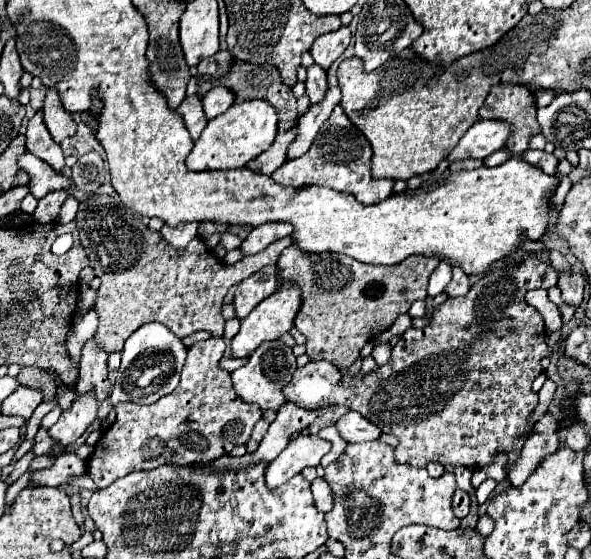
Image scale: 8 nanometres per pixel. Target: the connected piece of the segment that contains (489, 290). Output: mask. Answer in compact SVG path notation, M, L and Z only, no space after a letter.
M529 257L519 265L511 265L511 275L505 267L495 269L483 275L465 297L449 297L445 303L435 307L429 325L423 329L409 327L393 347L391 359L371 373L367 383L363 383L363 375L341 377L337 383L331 383L331 363L309 361L293 373L293 379L283 387L283 395L287 401L305 409L319 409L335 403L361 413L383 433L391 433L399 439L399 445L395 447L397 463L425 467L427 463L437 461L453 467L463 465L479 469L491 465L497 455L505 453L509 461L505 469L511 471L533 431L529 417L537 407L539 395L533 393L531 383L543 371L539 365L541 359L551 355L551 347L545 343L543 317L525 301L525 293L529 289L549 289L553 285L557 285L557 273L549 263L537 257Z

